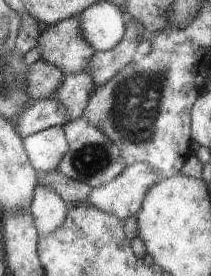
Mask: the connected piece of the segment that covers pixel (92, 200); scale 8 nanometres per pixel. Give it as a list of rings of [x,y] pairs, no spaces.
[[[146,164],[125,166],[114,181],[91,188],[86,204],[124,221],[138,213],[143,195],[160,180]]]

